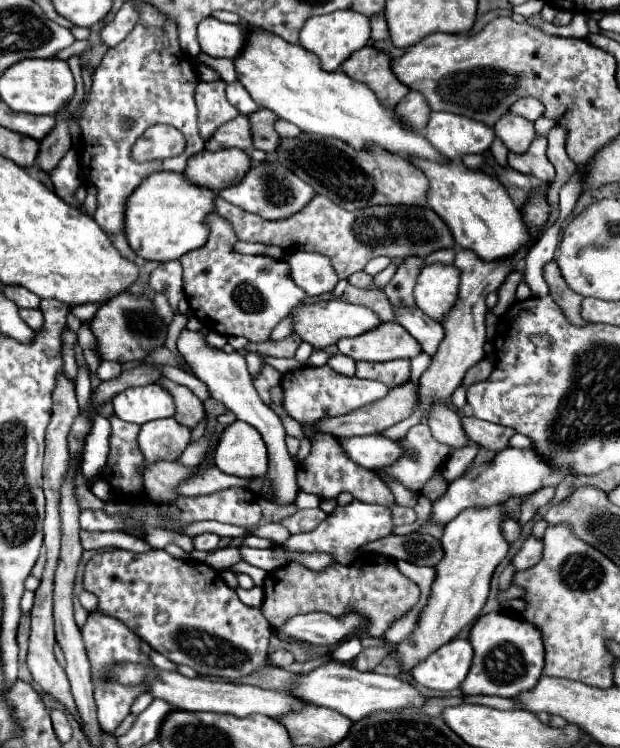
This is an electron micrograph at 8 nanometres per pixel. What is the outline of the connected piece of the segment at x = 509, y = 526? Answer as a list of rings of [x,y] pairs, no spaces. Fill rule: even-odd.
[[[504,518],[504,524],[502,524],[502,536],[508,540],[508,542],[514,542],[520,534],[520,524],[512,518]]]

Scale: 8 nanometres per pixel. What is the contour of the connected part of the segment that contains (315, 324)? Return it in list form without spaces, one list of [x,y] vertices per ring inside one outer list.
[[[322,300],[322,302],[304,302],[300,308],[294,310],[294,322],[292,322],[292,330],[294,334],[298,334],[304,342],[312,344],[316,350],[318,348],[328,348],[332,344],[336,344],[340,338],[344,336],[360,336],[372,328],[376,328],[380,324],[378,316],[364,308],[364,306],[356,306],[344,300]]]

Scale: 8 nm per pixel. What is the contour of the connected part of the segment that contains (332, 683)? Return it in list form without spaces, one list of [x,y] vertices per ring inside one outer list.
[[[328,662],[324,666],[318,666],[316,670],[308,674],[298,674],[294,686],[288,690],[292,696],[300,696],[300,700],[314,704],[314,706],[326,706],[332,708],[352,722],[366,718],[372,712],[386,712],[394,708],[422,708],[424,696],[416,692],[414,686],[408,682],[402,682],[396,676],[382,676],[376,672],[358,672],[352,666],[338,664],[338,662]]]

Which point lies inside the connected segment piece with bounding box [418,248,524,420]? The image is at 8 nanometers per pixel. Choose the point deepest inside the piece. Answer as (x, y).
(463, 346)

